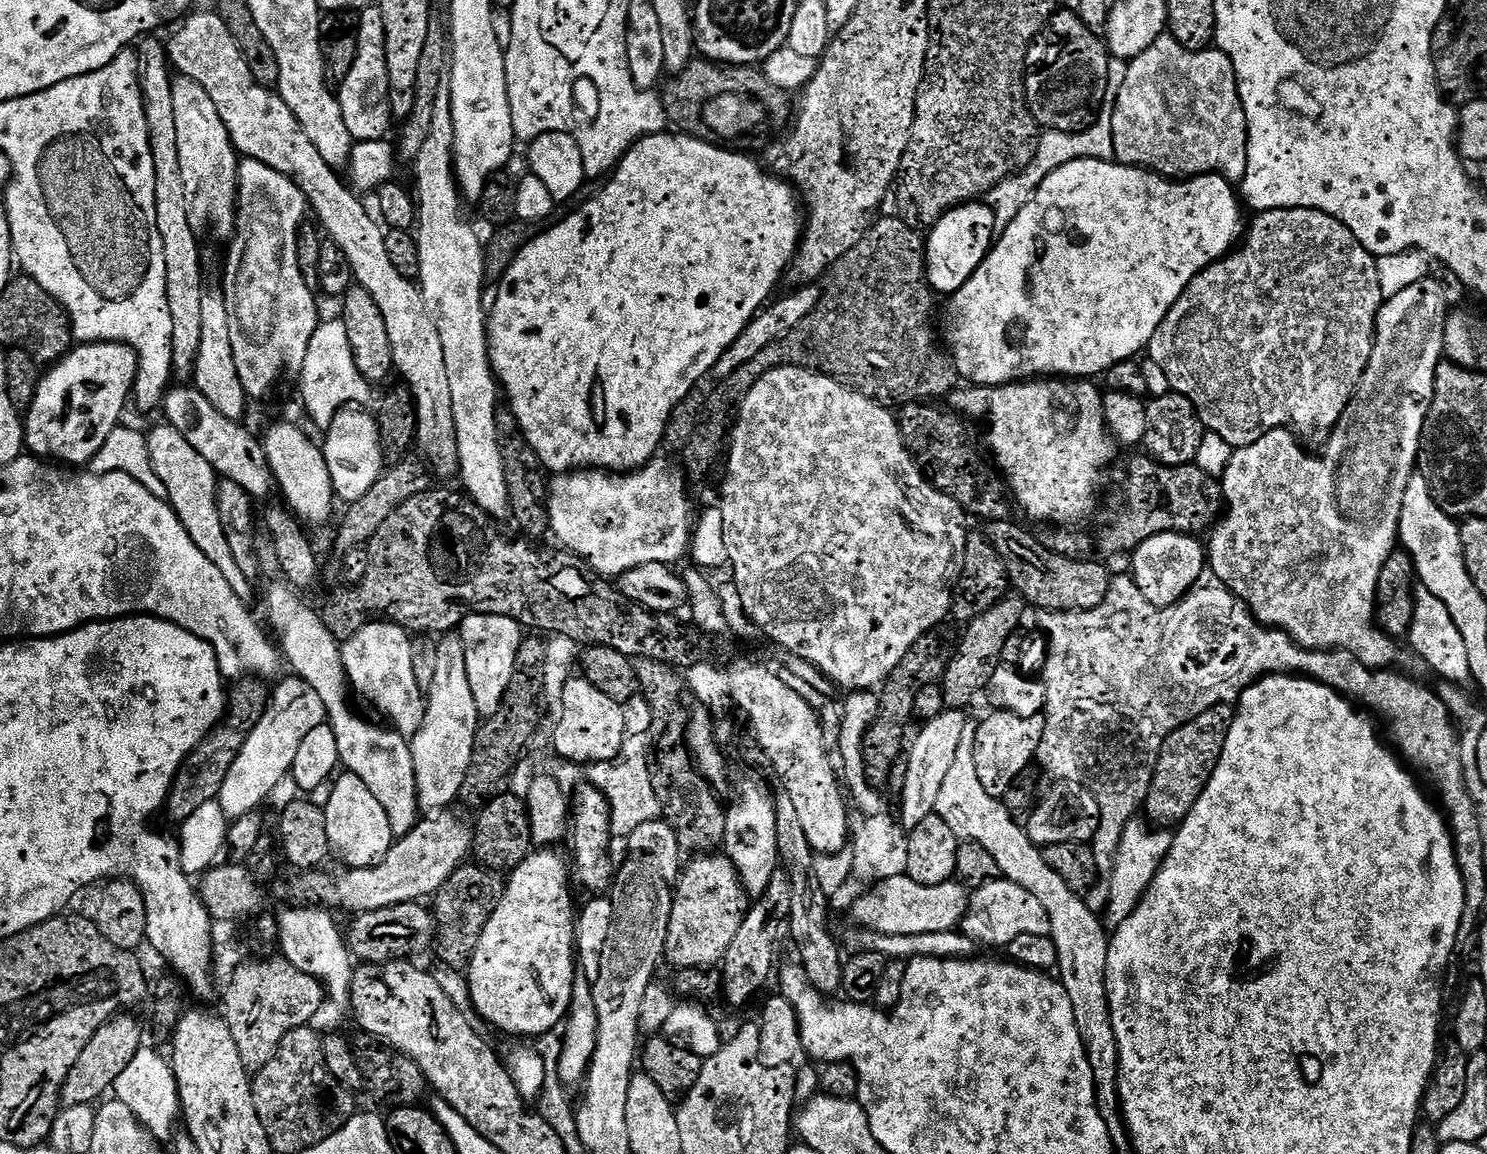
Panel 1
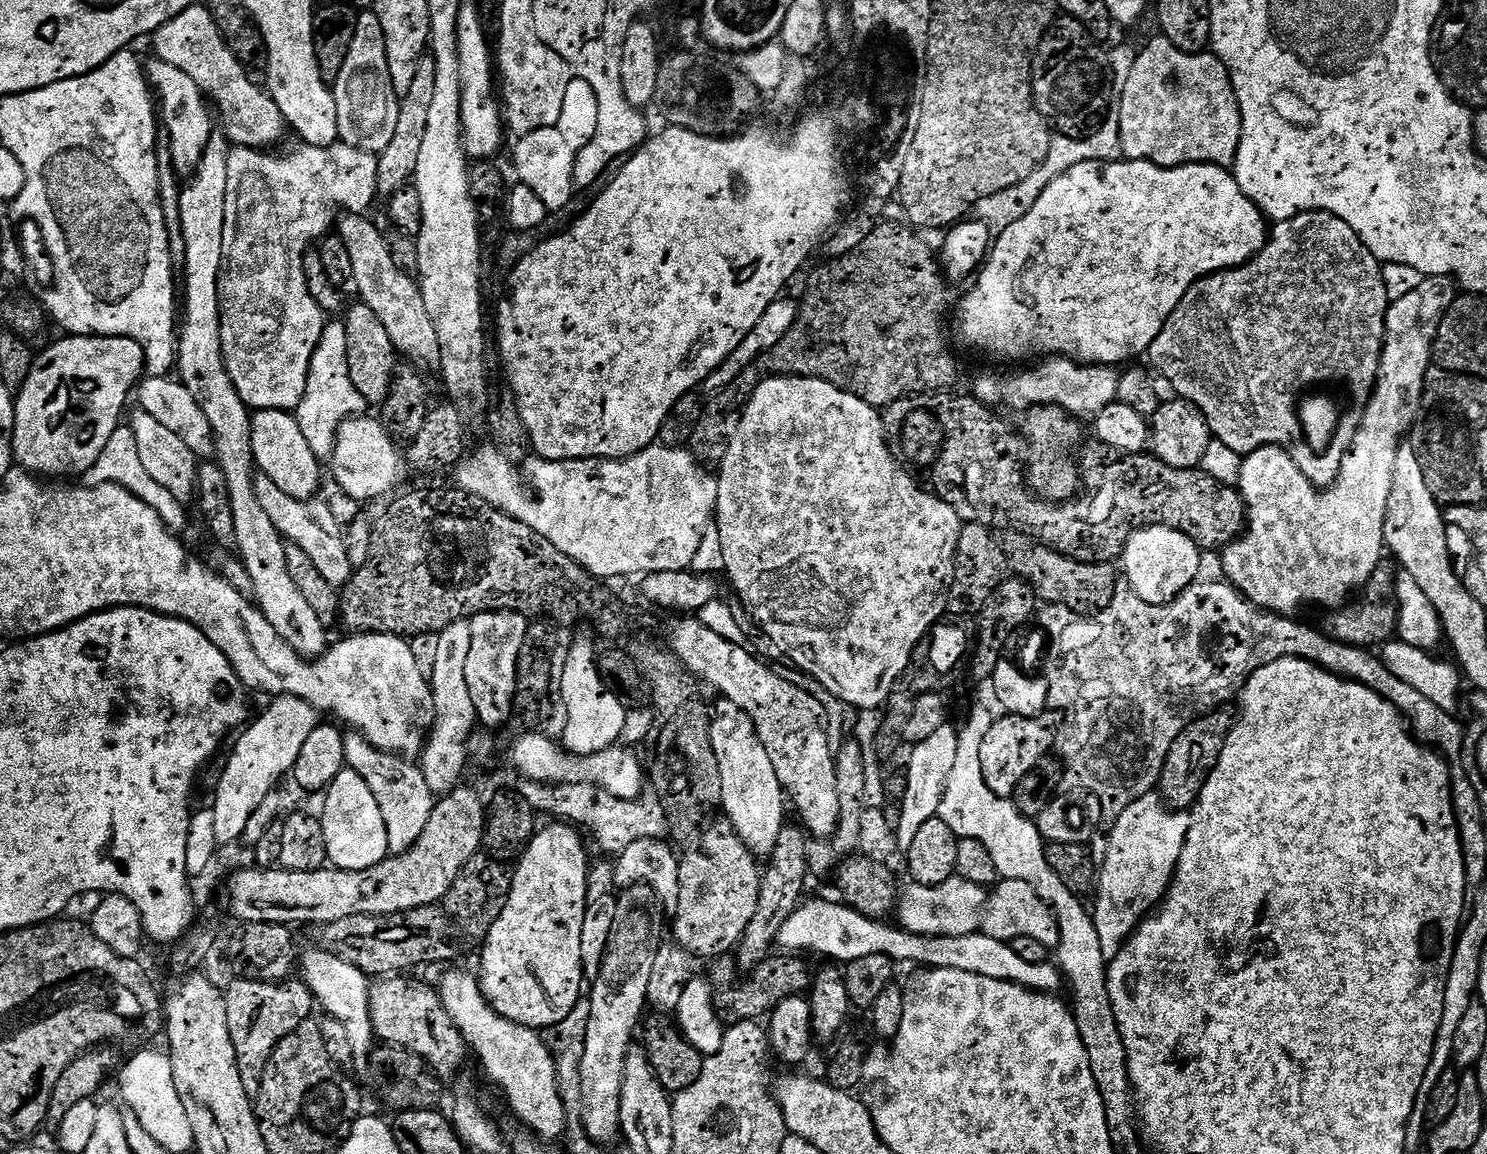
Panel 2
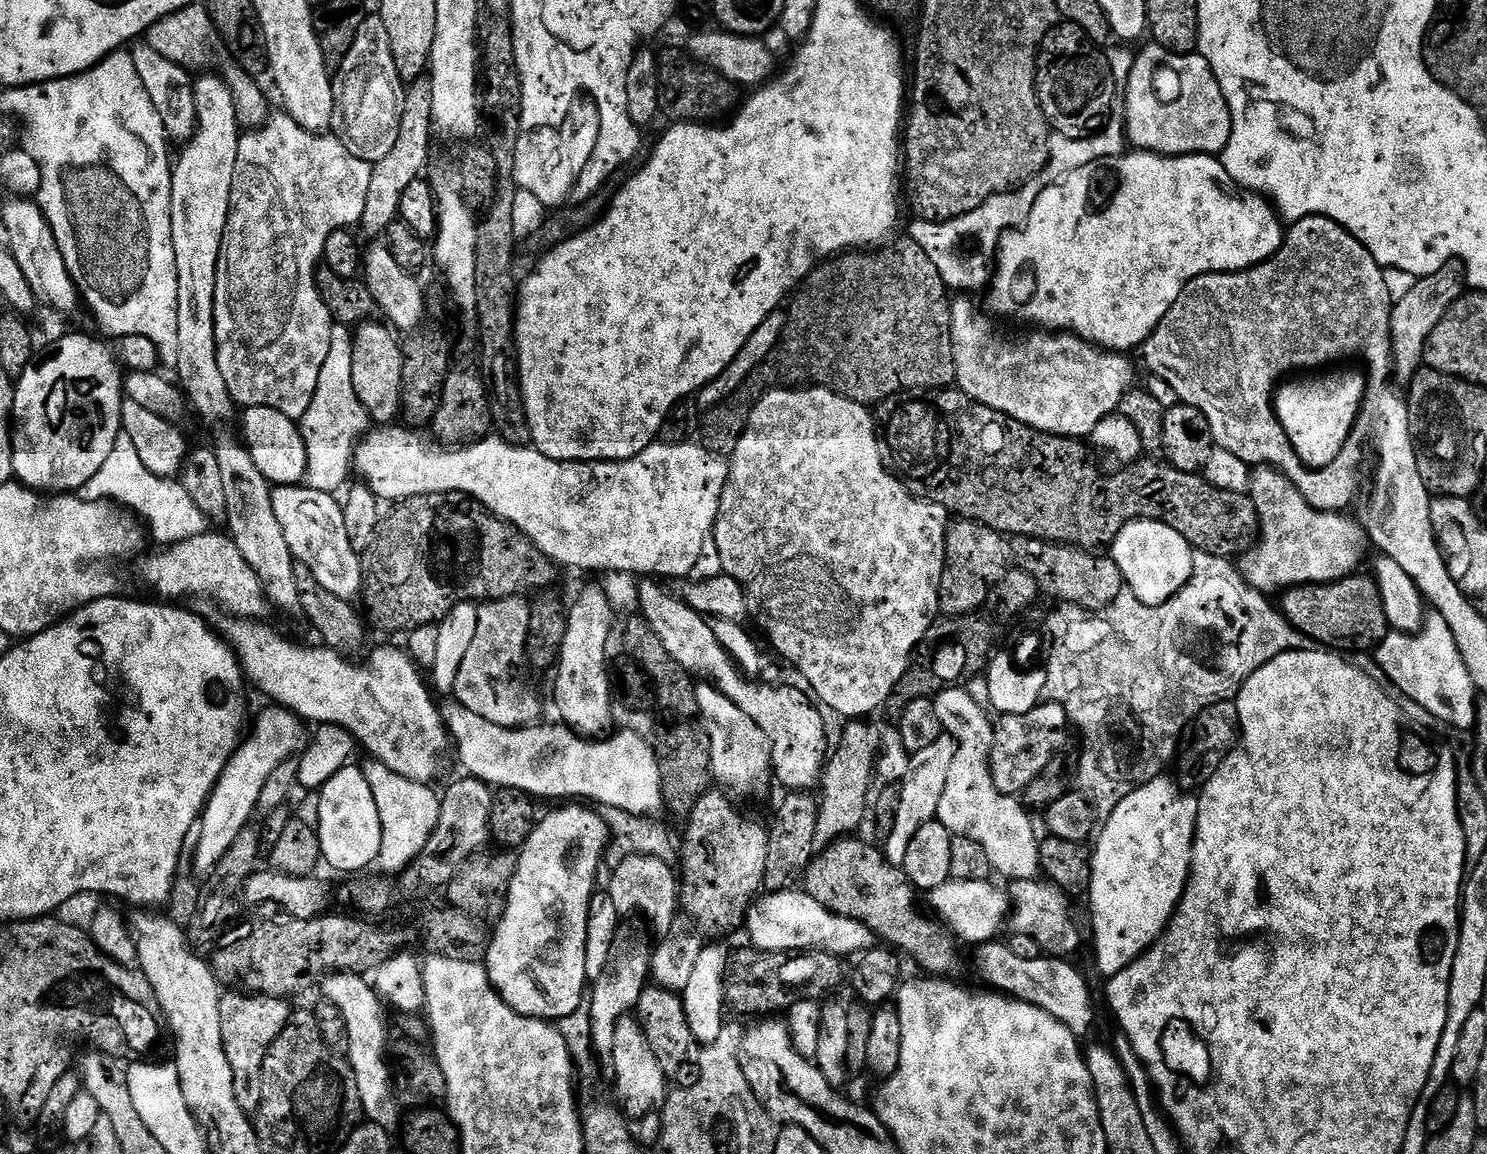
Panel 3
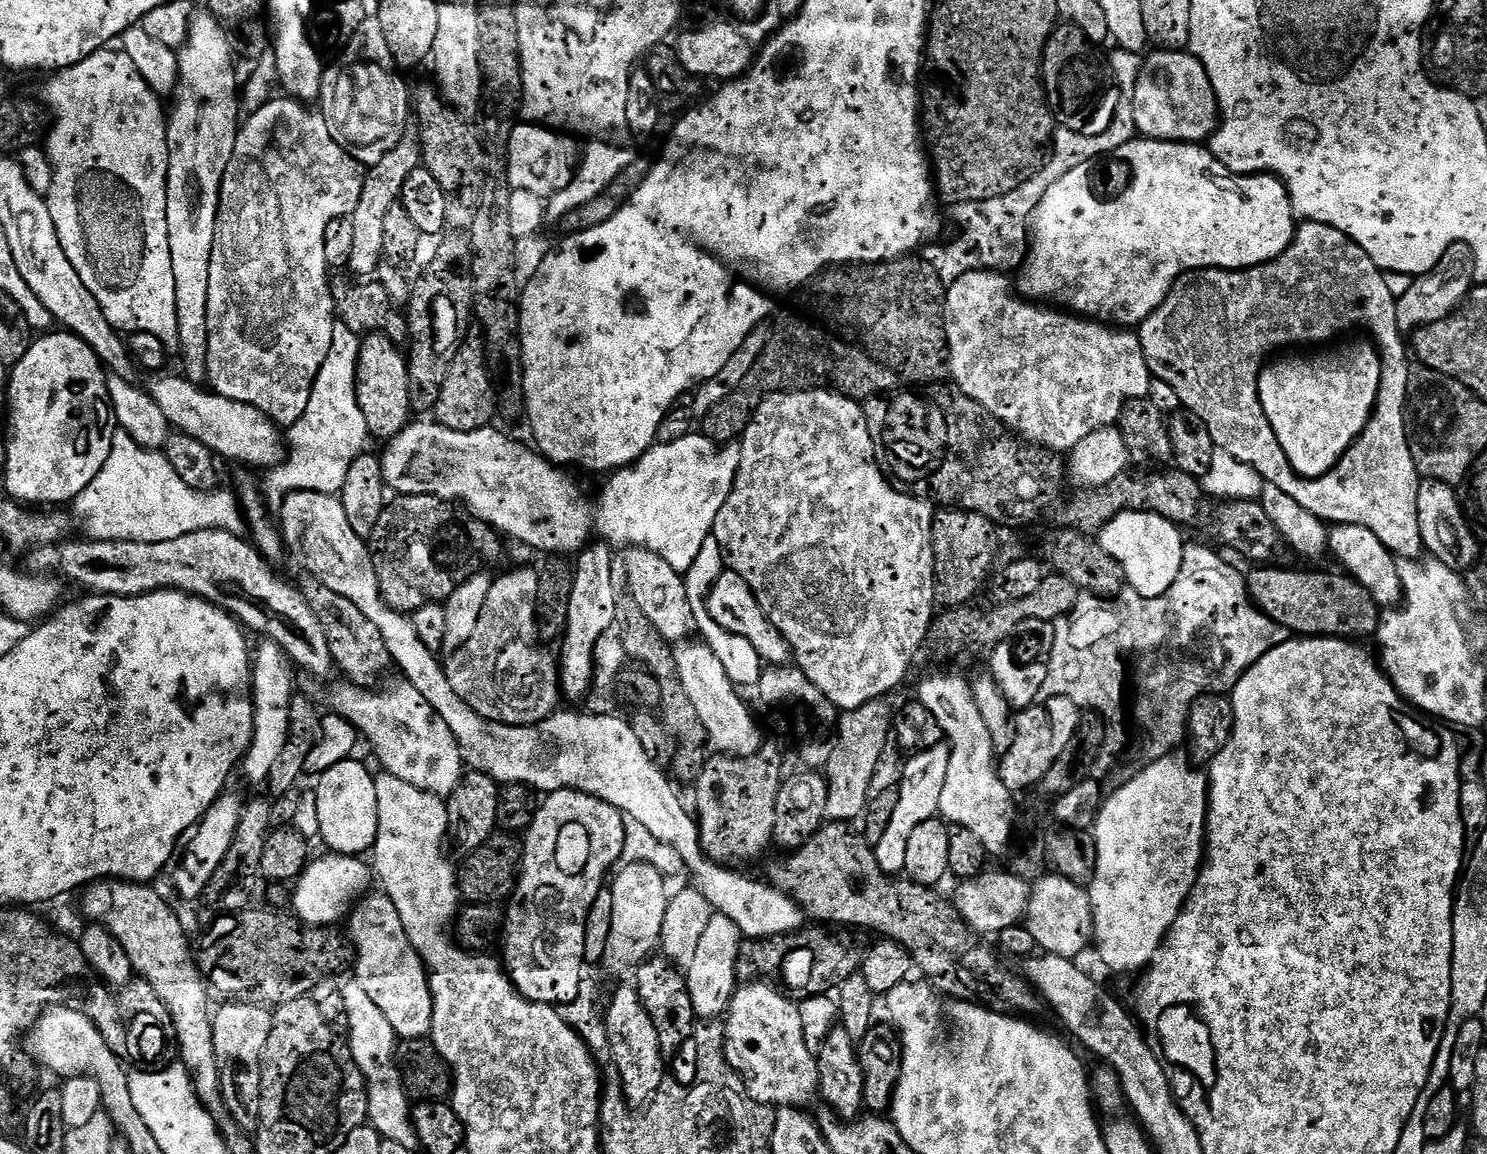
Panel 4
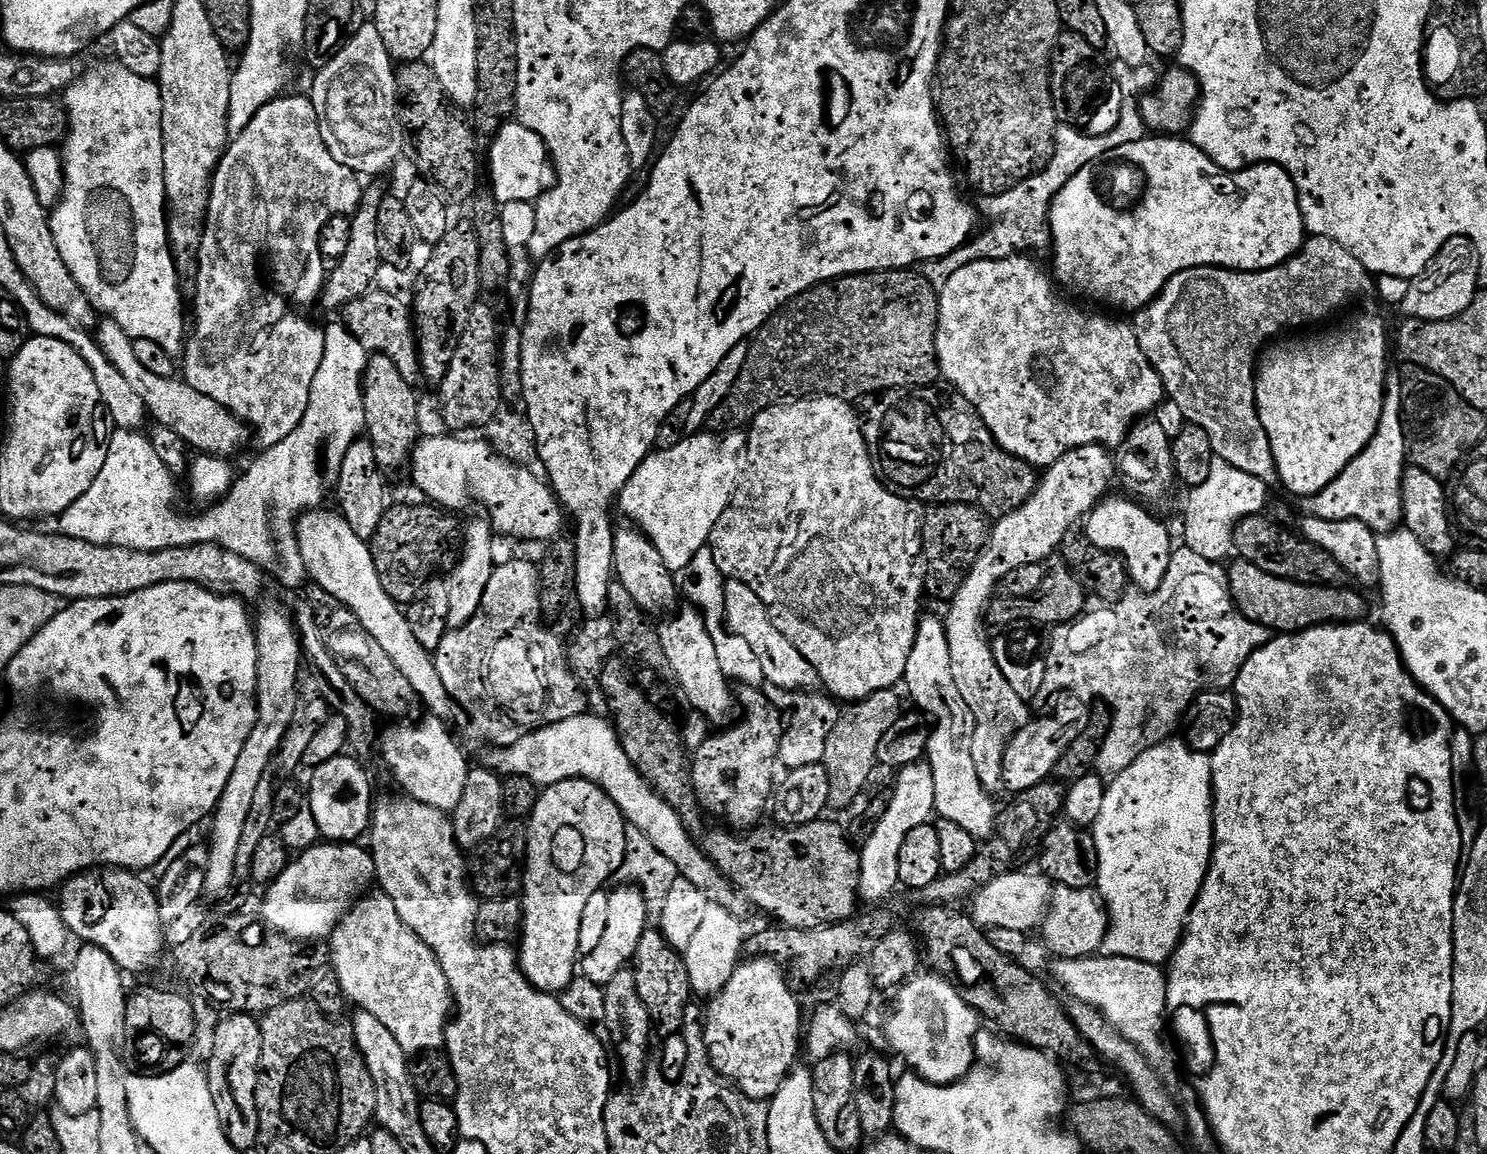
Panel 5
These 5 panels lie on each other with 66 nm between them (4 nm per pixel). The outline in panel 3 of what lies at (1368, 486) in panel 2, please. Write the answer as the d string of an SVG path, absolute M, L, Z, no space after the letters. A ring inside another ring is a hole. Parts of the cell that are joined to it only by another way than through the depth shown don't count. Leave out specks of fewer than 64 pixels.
M1449 266L1442 269L1438 274L1417 279L1414 290L1406 294L1406 298L1395 301L1392 306L1392 362L1394 372L1404 382L1411 381L1412 375L1424 364L1424 347L1434 334L1434 326L1442 322L1446 310L1464 295L1466 291L1466 280L1461 269ZM1261 466L1252 472L1250 495L1258 510L1260 539L1256 546L1239 557L1238 567L1244 580L1251 588L1265 594L1279 593L1295 588L1298 584L1329 584L1353 575L1360 564L1360 551L1366 546L1366 532L1363 527L1340 512L1319 512L1292 484L1291 479L1276 467Z

